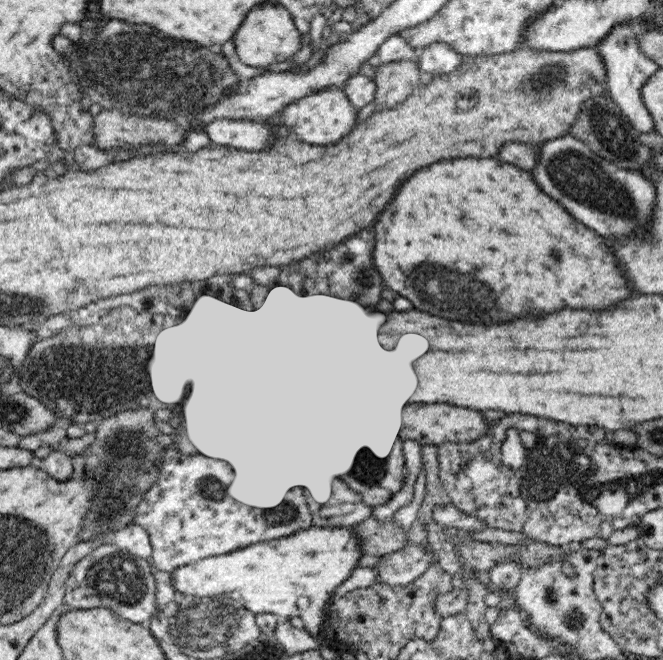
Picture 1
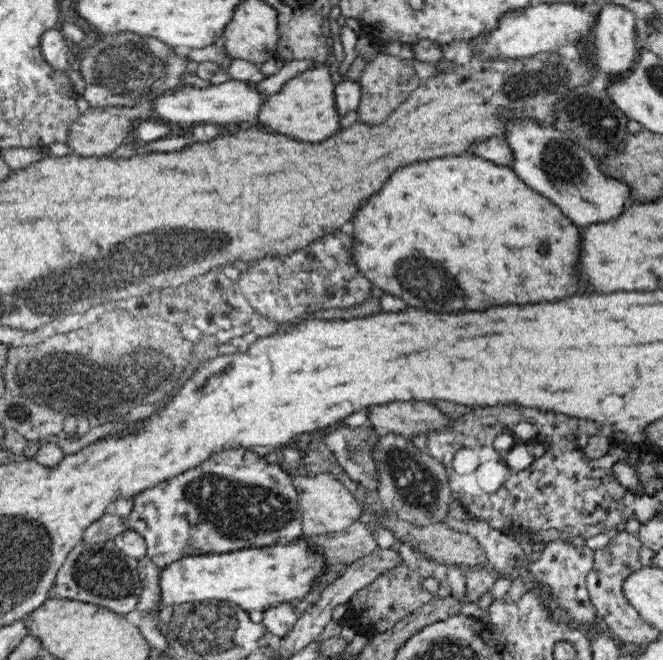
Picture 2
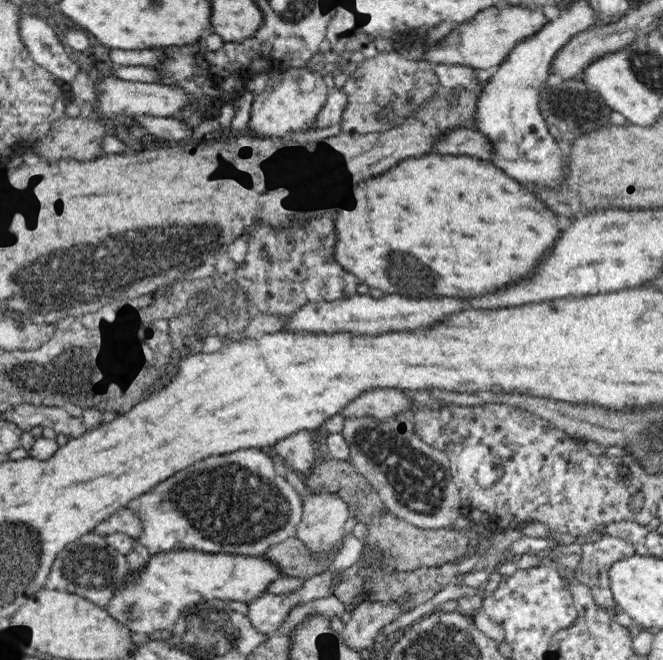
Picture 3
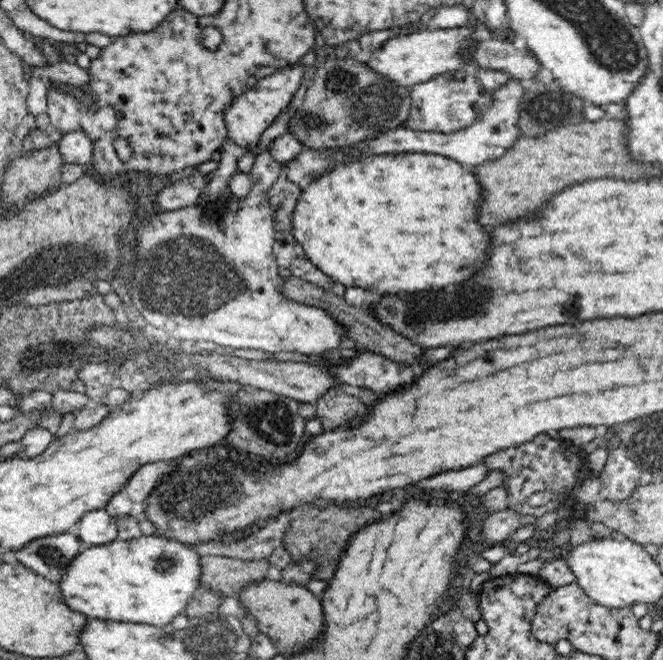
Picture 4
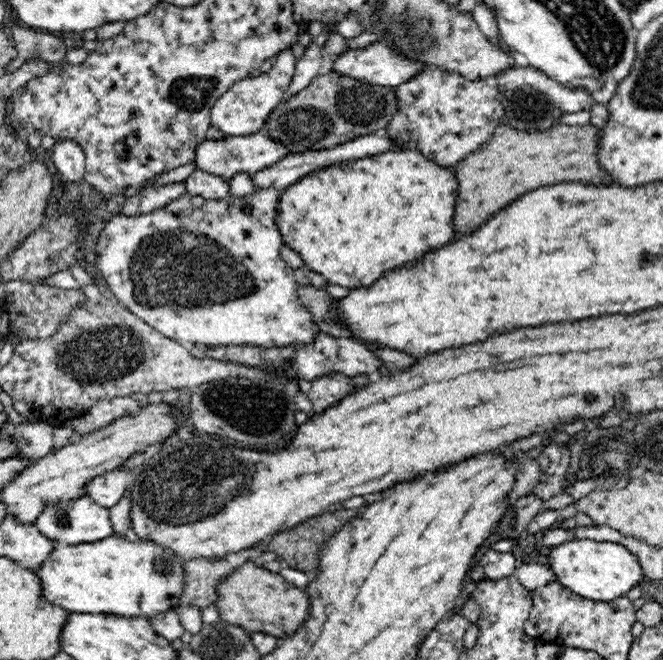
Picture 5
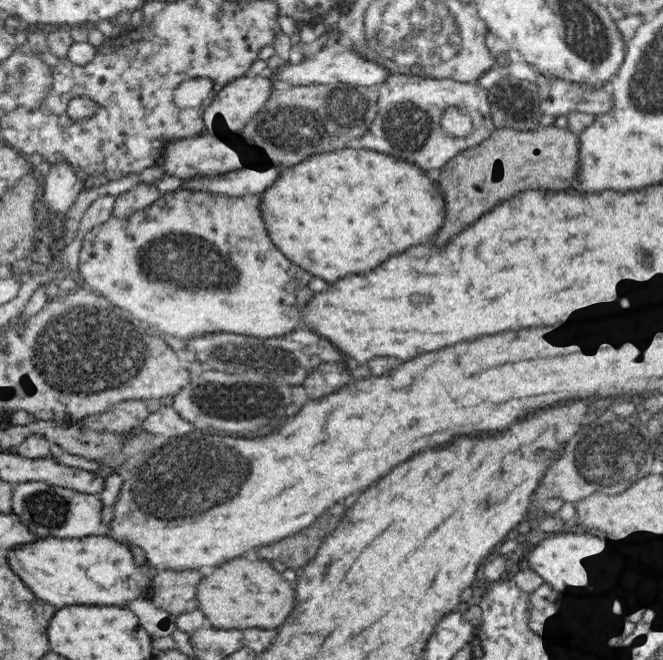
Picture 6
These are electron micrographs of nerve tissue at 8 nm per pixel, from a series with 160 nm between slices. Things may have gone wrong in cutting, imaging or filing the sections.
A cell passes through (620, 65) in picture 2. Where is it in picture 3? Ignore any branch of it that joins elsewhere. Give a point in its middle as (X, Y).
(610, 5)

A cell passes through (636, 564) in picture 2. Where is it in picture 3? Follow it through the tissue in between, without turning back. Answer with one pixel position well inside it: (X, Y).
(594, 570)

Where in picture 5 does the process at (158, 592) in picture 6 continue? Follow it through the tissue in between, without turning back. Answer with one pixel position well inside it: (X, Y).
(201, 576)

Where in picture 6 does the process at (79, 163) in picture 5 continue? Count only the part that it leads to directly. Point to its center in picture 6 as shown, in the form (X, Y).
(62, 186)

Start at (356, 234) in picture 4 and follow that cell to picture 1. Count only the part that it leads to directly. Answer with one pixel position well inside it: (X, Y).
(472, 240)

